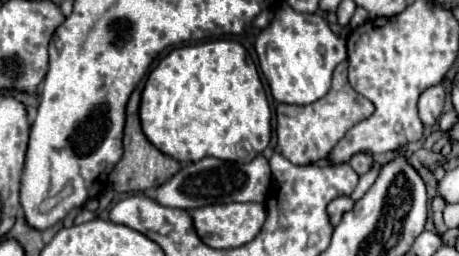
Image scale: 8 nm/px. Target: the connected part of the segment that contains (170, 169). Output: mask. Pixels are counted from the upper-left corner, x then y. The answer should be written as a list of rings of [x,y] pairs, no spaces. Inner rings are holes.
[[[134,92],[128,100],[126,106],[126,126],[124,126],[124,154],[118,162],[118,166],[114,166],[114,170],[108,174],[108,184],[116,190],[116,192],[146,192],[150,188],[158,188],[162,186],[166,180],[170,180],[178,170],[180,164],[162,154],[154,144],[150,144],[146,140],[146,136],[142,134],[140,128],[140,118],[138,118],[138,102],[140,102],[140,94]]]

